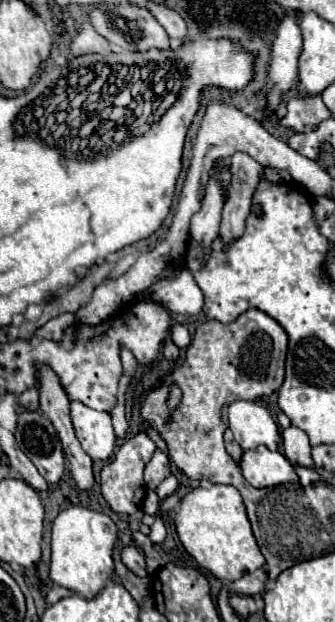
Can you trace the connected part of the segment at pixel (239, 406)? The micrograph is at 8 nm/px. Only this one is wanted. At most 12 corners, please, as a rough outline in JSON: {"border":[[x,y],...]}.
{"border":[[246,400],[228,406],[228,426],[244,448],[276,450],[270,412]]}

